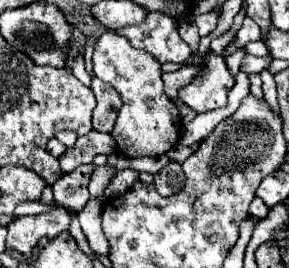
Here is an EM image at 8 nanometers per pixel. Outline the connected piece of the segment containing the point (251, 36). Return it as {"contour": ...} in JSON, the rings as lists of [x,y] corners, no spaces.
{"contour":[[[246,16],[242,27],[237,32],[236,40],[230,43],[223,53],[226,59],[228,56],[234,54],[237,50],[243,49],[249,42],[258,41],[261,39],[261,29],[254,22],[253,19]]]}

